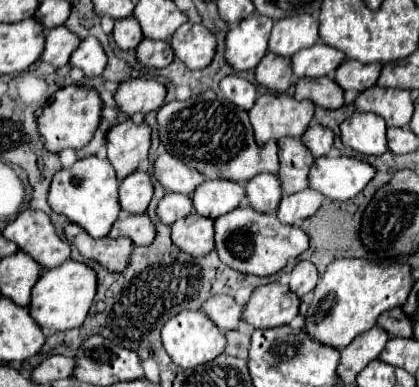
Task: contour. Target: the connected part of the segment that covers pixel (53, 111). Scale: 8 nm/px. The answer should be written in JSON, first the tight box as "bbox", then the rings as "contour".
{"bbox":[36,86,102,152],"contour":[[[66,86],[62,90],[58,90],[36,112],[36,118],[38,118],[38,130],[50,152],[62,152],[64,148],[80,150],[92,140],[92,136],[100,124],[102,98],[98,96],[98,90],[94,90],[90,86]]]}

